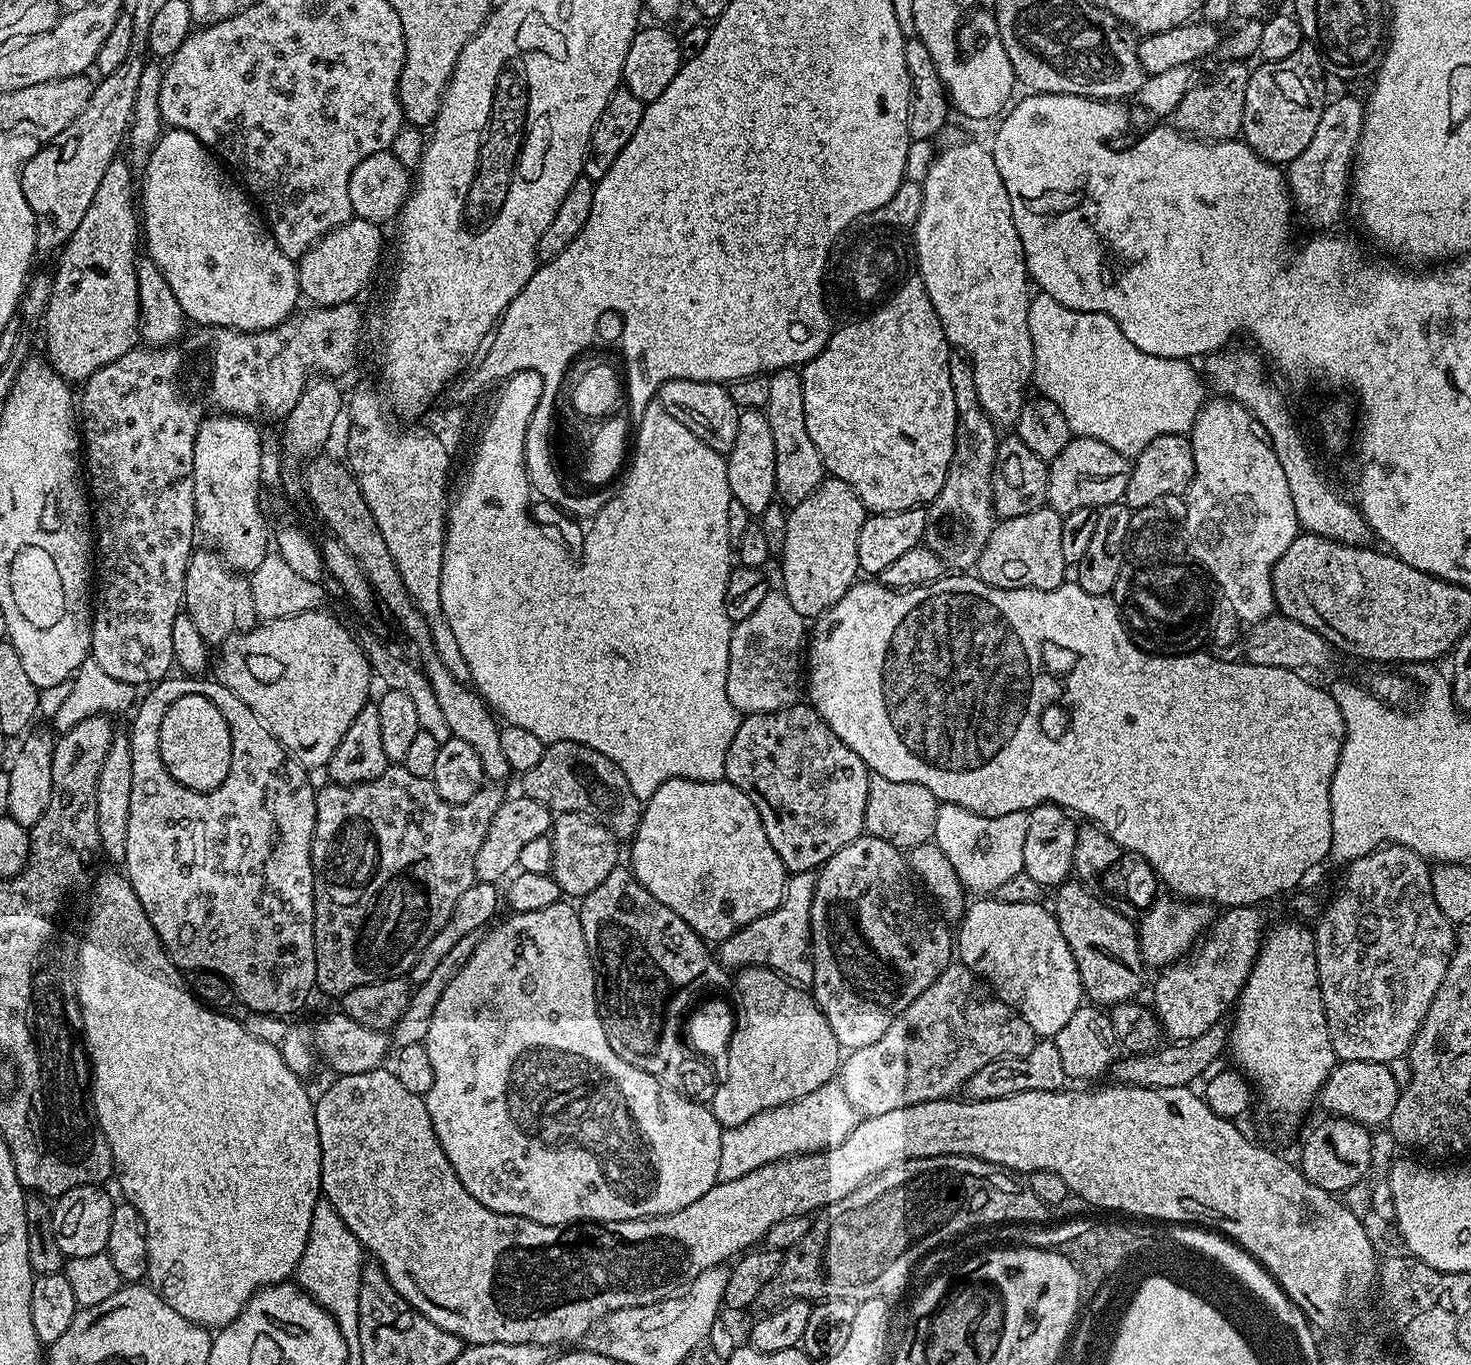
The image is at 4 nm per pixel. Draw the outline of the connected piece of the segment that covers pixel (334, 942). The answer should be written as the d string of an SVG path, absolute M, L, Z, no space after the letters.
M389 766L389 767L388 767L388 769L387 769L387 770L385 770L385 771L384 771L384 772L383 772L383 773L382 773L382 774L378 774L378 778L374 778L374 779L373 779L373 780L371 780L371 781L370 781L370 782L362 782L362 783L361 783L361 784L349 784L349 785L346 785L346 784L334 784L334 783L331 783L331 782L328 782L328 783L325 783L325 785L326 785L326 786L325 786L325 788L324 788L324 789L323 789L323 788L322 788L322 787L321 787L321 788L320 788L320 789L319 789L319 791L317 791L317 794L316 794L316 825L315 825L315 826L314 826L314 834L313 834L313 835L312 835L312 881L313 881L313 882L314 882L314 942L315 942L315 943L316 943L316 988L317 988L317 989L319 989L319 991L321 991L321 990L322 990L322 991L324 991L324 992L325 992L325 994L326 994L326 995L328 995L328 996L336 996L336 998L342 998L342 997L344 997L344 995L345 995L345 994L346 994L346 993L347 993L347 992L349 992L349 991L350 991L350 990L354 990L354 986L366 986L366 985L367 985L367 984L369 984L369 983L370 983L370 982L378 982L378 981L379 981L379 980L394 980L394 979L397 979L397 978L404 978L404 977L407 977L407 976L408 976L408 975L409 975L409 973L411 973L411 970L412 970L412 968L413 968L413 967L414 967L414 965L416 965L416 963L417 963L417 962L418 962L418 958L419 958L419 957L420 957L420 955L421 955L421 954L422 954L422 950L426 950L426 946L427 946L427 945L428 945L428 943L430 943L430 942L431 942L431 940L432 940L432 939L433 939L433 938L434 938L434 934L438 934L438 933L439 933L439 932L440 932L440 931L441 931L441 930L442 930L442 926L446 926L446 922L447 922L447 921L448 921L448 919L449 919L449 918L450 918L450 914L451 914L451 913L452 913L452 911L453 911L453 910L454 910L454 906L455 906L455 905L456 905L456 903L457 903L457 902L458 902L458 898L462 898L462 894L466 894L466 890L470 890L470 886L471 886L471 885L472 885L472 884L474 884L474 883L477 883L477 879L476 879L476 871L475 871L475 870L474 870L474 860L475 860L475 859L476 859L476 858L478 858L478 850L482 850L482 842L486 842L486 830L490 830L490 822L494 822L494 814L498 814L498 806L502 806L502 805L503 805L503 804L504 804L504 802L505 802L505 799L506 799L506 793L504 793L504 792L503 792L503 790L502 790L502 789L500 789L500 788L503 788L503 787L501 787L501 785L500 785L500 784L499 784L499 783L496 783L496 782L488 782L488 783L485 783L485 785L484 785L484 787L482 787L482 788L480 788L480 789L479 789L479 790L478 790L478 794L474 794L474 798L470 798L470 799L469 799L469 800L467 800L467 802L465 802L465 804L451 804L451 803L450 803L450 802L446 802L446 801L445 801L445 800L444 800L444 799L443 799L443 798L442 798L442 794L438 794L438 790L437 790L437 789L436 789L436 788L435 788L435 787L434 787L434 785L433 785L433 784L432 784L432 782L431 782L431 779L429 779L429 777L426 777L426 776L419 776L419 775L418 775L418 774L410 774L410 770L406 770L406 769L405 769L405 768L403 768L403 767L402 767L402 766Z

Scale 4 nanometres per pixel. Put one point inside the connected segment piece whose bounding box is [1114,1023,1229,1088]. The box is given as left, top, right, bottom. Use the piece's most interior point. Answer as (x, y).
(1178, 1067)

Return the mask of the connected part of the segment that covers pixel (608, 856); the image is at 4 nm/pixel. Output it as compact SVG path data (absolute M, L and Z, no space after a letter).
M562 812L553 819L552 831L552 871L565 897L583 898L602 883L602 878L610 870L618 867L616 847L618 841L605 824L599 824L593 817L582 812Z

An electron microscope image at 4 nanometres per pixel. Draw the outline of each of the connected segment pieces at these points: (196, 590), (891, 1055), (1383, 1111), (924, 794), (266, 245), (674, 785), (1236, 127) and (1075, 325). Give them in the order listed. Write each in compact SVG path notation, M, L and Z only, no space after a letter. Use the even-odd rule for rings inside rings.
M211 547L193 551L186 566L183 611L194 618L198 634L210 646L223 646L233 638L256 627L258 617L254 610L254 594L250 594L248 580L233 570L223 556Z
M953 962L943 974L906 1006L906 1010L870 1046L853 1048L843 1057L838 1083L846 1094L850 1106L865 1117L886 1114L886 1110L898 1110L921 1104L927 1100L946 1100L963 1089L964 1081L990 1062L1004 1056L1025 1056L1038 1043L1036 1032L1015 1008L1002 1002L999 996L981 977L966 965Z
M1357 1060L1337 1063L1319 1090L1318 1104L1325 1108L1325 1113L1345 1116L1365 1126L1387 1125L1402 1091L1401 1081L1396 1081L1390 1069L1388 1064L1367 1064Z
M873 775L869 779L866 794L864 831L895 848L911 850L929 843L935 837L934 822L938 818L939 809L936 796L930 794L926 786L918 786L914 782L894 782L890 778Z
M168 128L154 146L142 176L144 185L139 185L138 200L142 205L142 240L148 243L146 256L170 282L185 317L196 326L236 328L240 332L261 332L284 324L296 308L296 299L302 296L296 264L282 254L245 189L234 182L202 141L181 128Z
M675 776L662 782L643 805L640 825L630 847L630 867L637 882L650 890L662 906L670 906L674 914L681 916L708 942L730 938L750 922L774 911L784 897L786 869L782 858L778 858L774 846L770 846L766 826L762 826L754 802L725 779L687 780Z
M1228 62L1209 84L1197 83L1189 88L1174 113L1175 127L1198 140L1215 142L1230 140L1241 135L1244 127L1246 86L1250 68L1244 62ZM1200 84L1200 85L1199 85Z
M1037 291L1029 299L1028 325L1030 326L1032 345L1034 346L1034 370L1032 371L1034 388L1040 391L1037 393L1043 399L1054 402L1054 406L1058 406L1058 410L1062 410L1062 414L1066 414L1066 422L1070 426L1073 436L1085 436L1086 438L1094 438L1098 442L1106 442L1106 446L1110 446L1110 450L1118 450L1118 454L1135 458L1142 450L1146 450L1146 446L1150 442L1154 442L1154 438L1166 434L1183 436L1191 433L1196 416L1206 403L1206 389L1201 373L1196 368L1195 370L1192 369L1188 360L1158 358L1154 354L1146 354L1146 350L1138 350L1138 346L1134 346L1134 342L1130 342L1130 338L1126 338L1126 334L1122 334L1118 322L1114 322L1112 316L1106 315L1105 312L1079 312L1073 308L1067 308L1041 291Z

